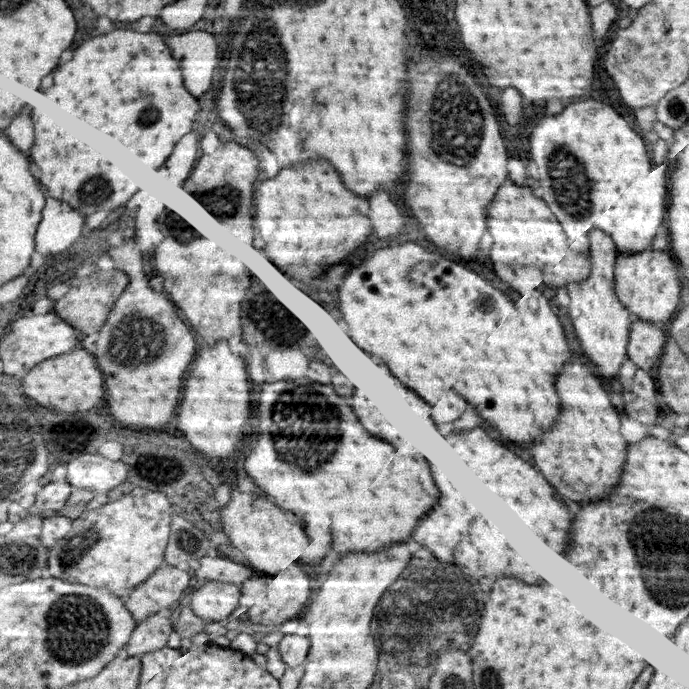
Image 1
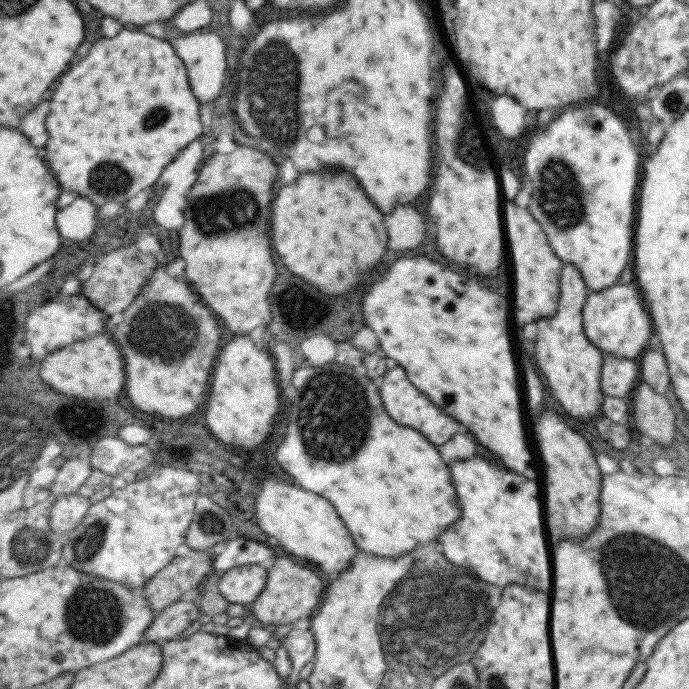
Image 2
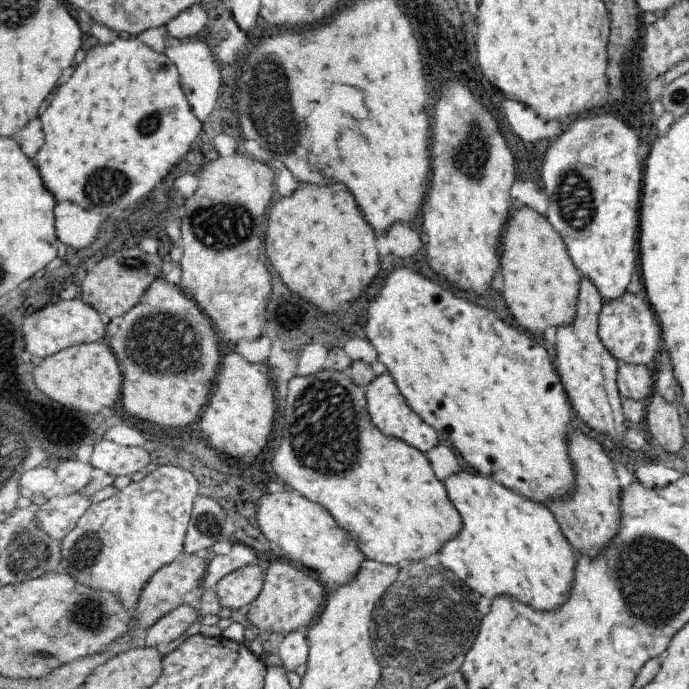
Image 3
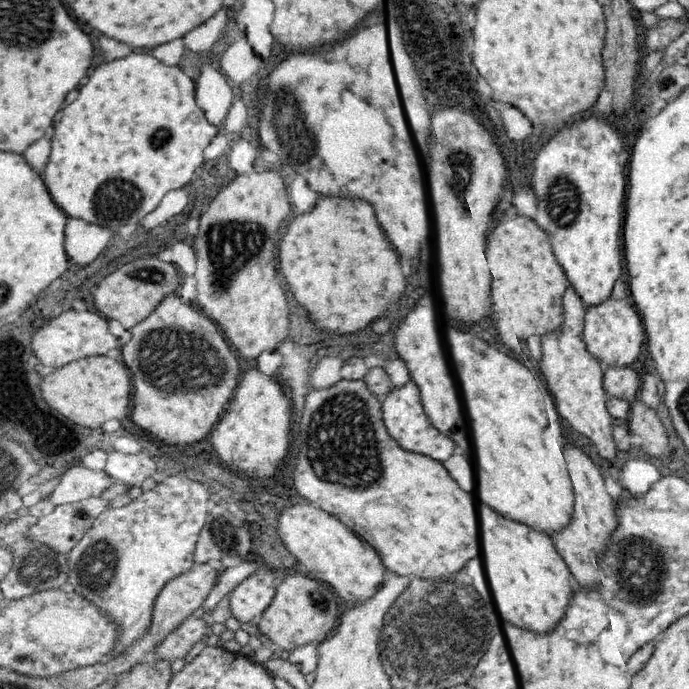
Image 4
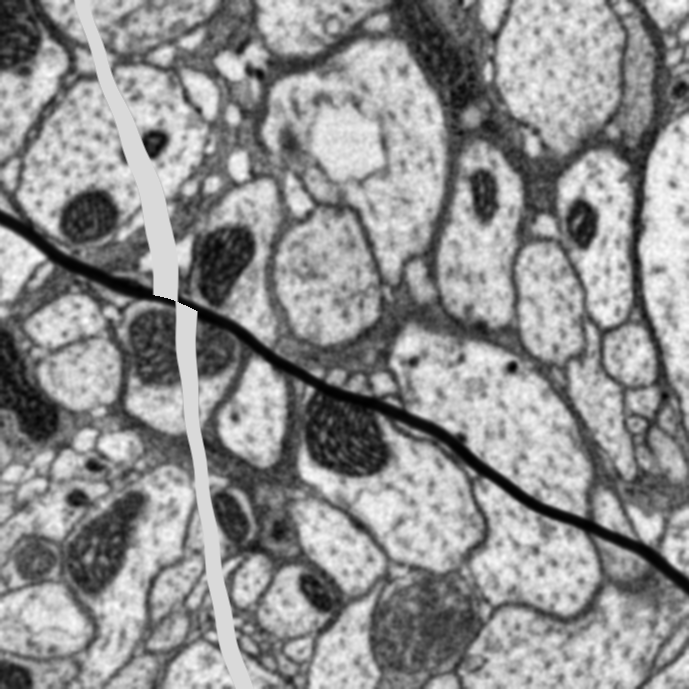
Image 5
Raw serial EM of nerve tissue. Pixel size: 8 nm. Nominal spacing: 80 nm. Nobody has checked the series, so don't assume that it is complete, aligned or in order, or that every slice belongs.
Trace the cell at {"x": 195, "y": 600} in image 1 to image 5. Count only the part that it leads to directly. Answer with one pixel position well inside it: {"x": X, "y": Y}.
{"x": 251, "y": 582}

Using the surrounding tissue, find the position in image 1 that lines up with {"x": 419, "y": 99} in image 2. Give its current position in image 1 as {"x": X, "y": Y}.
{"x": 402, "y": 105}

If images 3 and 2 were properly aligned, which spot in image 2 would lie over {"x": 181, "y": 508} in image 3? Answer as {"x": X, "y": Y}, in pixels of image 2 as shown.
{"x": 186, "y": 507}

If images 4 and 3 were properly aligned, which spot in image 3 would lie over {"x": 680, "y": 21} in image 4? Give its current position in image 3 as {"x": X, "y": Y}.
{"x": 688, "y": 29}

